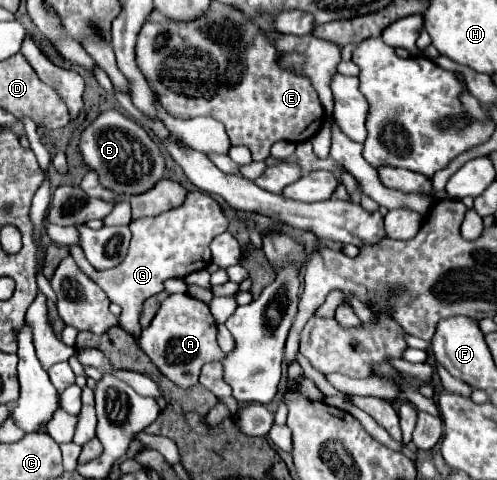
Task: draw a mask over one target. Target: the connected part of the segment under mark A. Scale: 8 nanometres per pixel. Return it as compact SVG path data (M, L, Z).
M172 294L162 302L152 324L142 330L138 346L150 356L150 360L160 368L164 376L168 376L174 384L182 388L190 388L198 382L200 368L206 362L222 360L226 356L216 342L216 334L216 320L208 304L188 294Z

